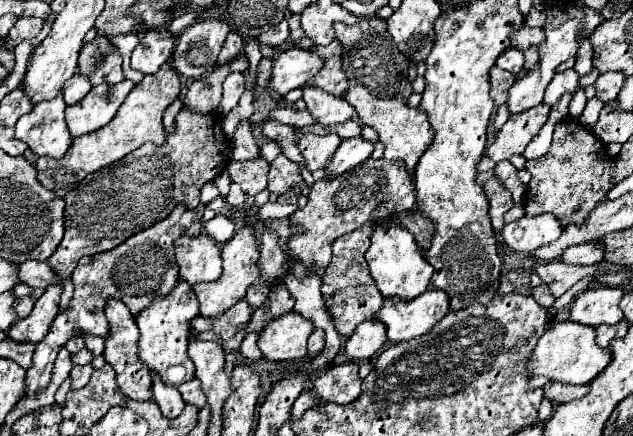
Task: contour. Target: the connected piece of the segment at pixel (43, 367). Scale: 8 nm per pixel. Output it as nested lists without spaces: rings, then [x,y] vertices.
[[[179,205],[171,211],[167,219],[151,225],[151,229],[135,233],[135,237],[129,237],[127,241],[123,241],[123,245],[117,245],[107,253],[83,257],[71,275],[75,285],[71,309],[67,313],[57,315],[47,337],[39,341],[35,347],[33,367],[27,371],[25,377],[25,397],[43,391],[49,385],[55,357],[59,349],[67,343],[67,339],[71,339],[77,333],[91,333],[99,337],[107,335],[107,319],[103,313],[107,297],[123,301],[135,315],[139,313],[139,309],[145,309],[151,303],[151,297],[167,295],[175,287],[175,281],[179,279],[179,267],[175,263],[175,247],[173,247],[175,239],[183,235],[197,237],[201,229],[203,229],[203,219],[199,219],[195,211],[185,209],[185,205]]]

